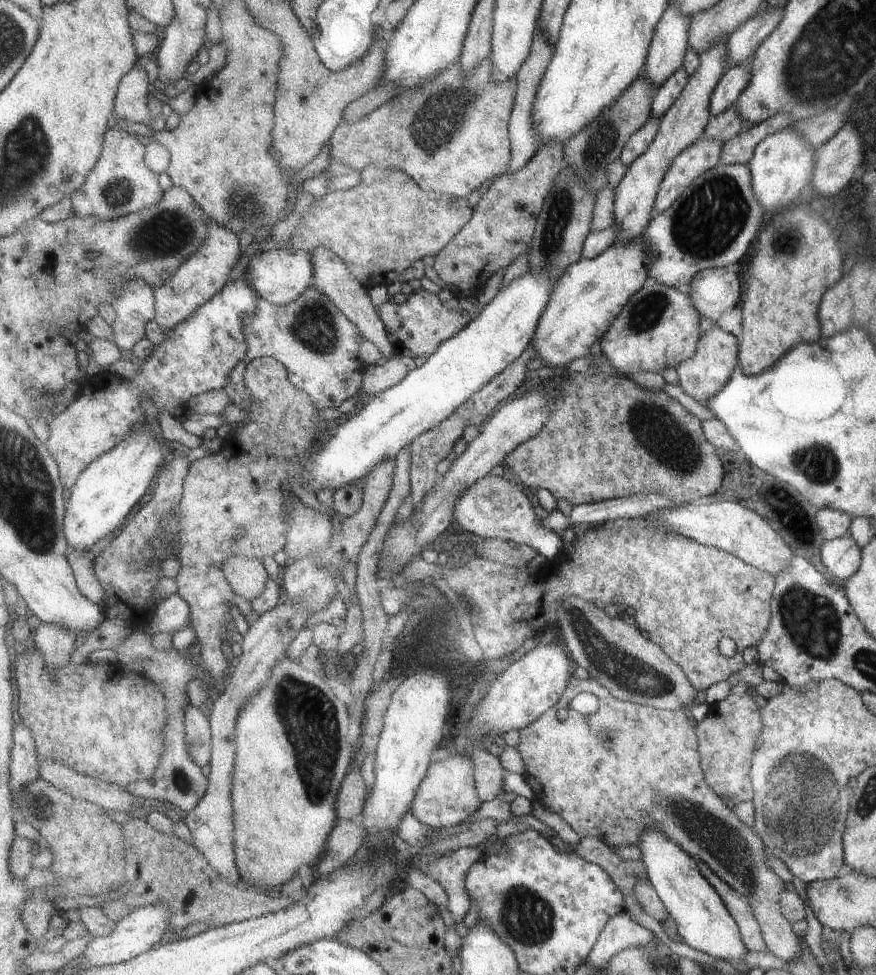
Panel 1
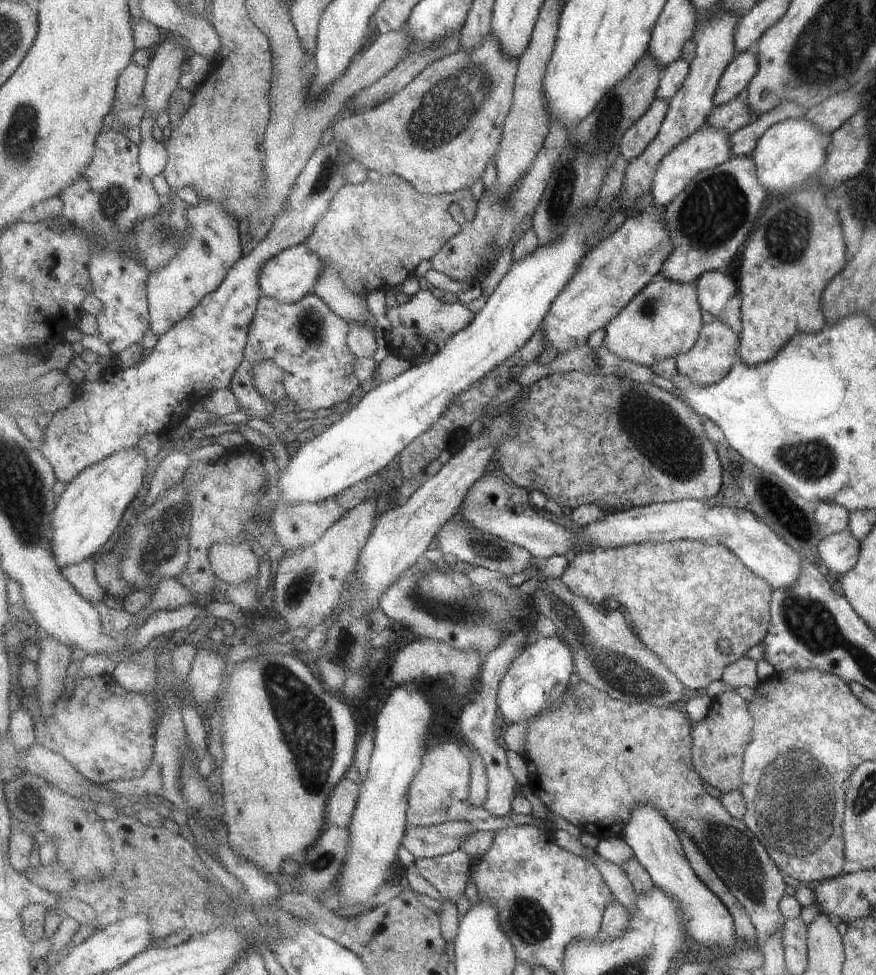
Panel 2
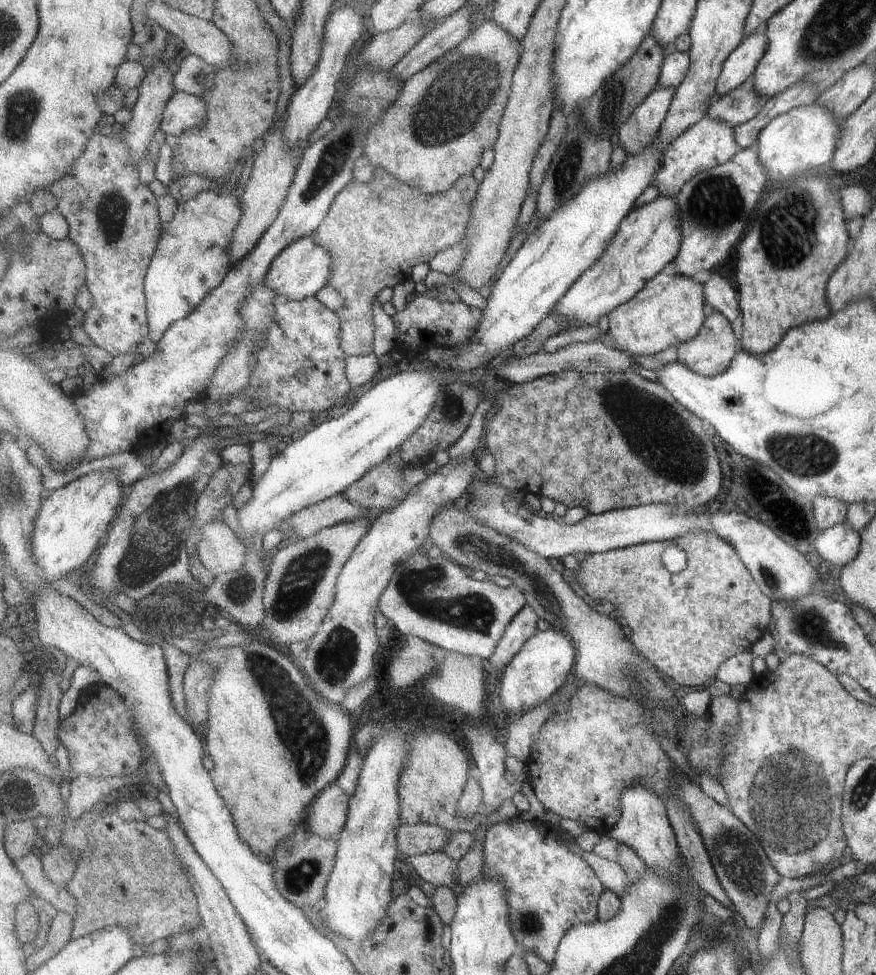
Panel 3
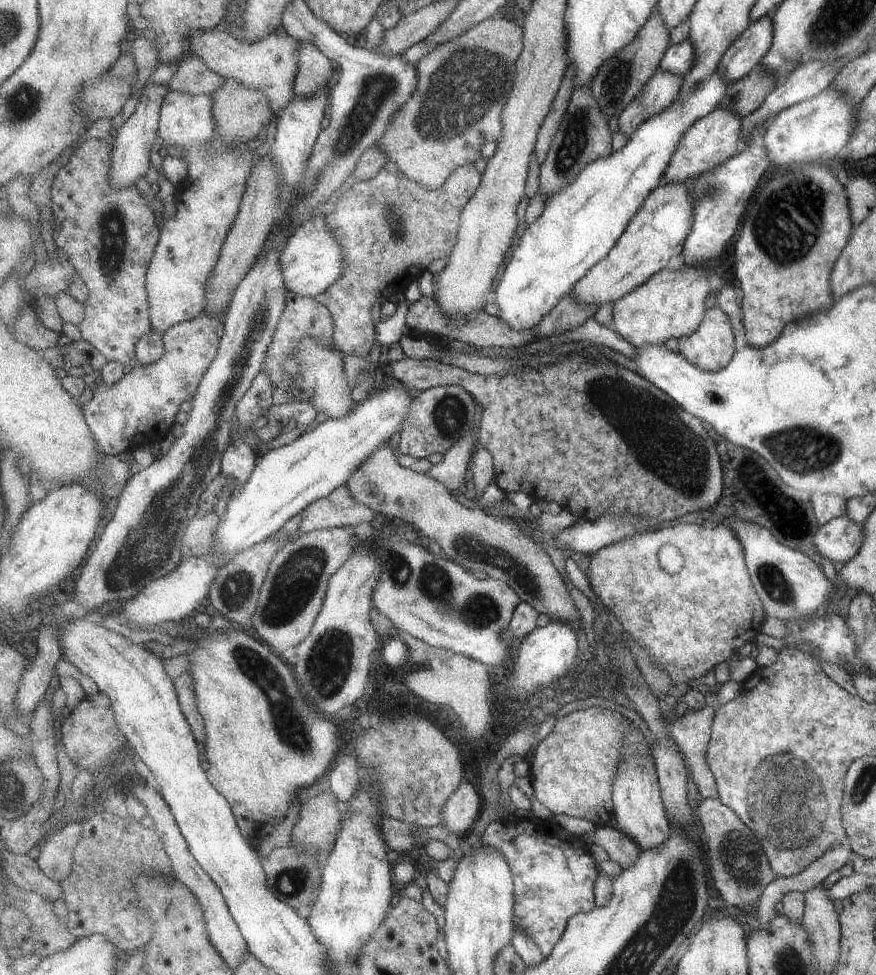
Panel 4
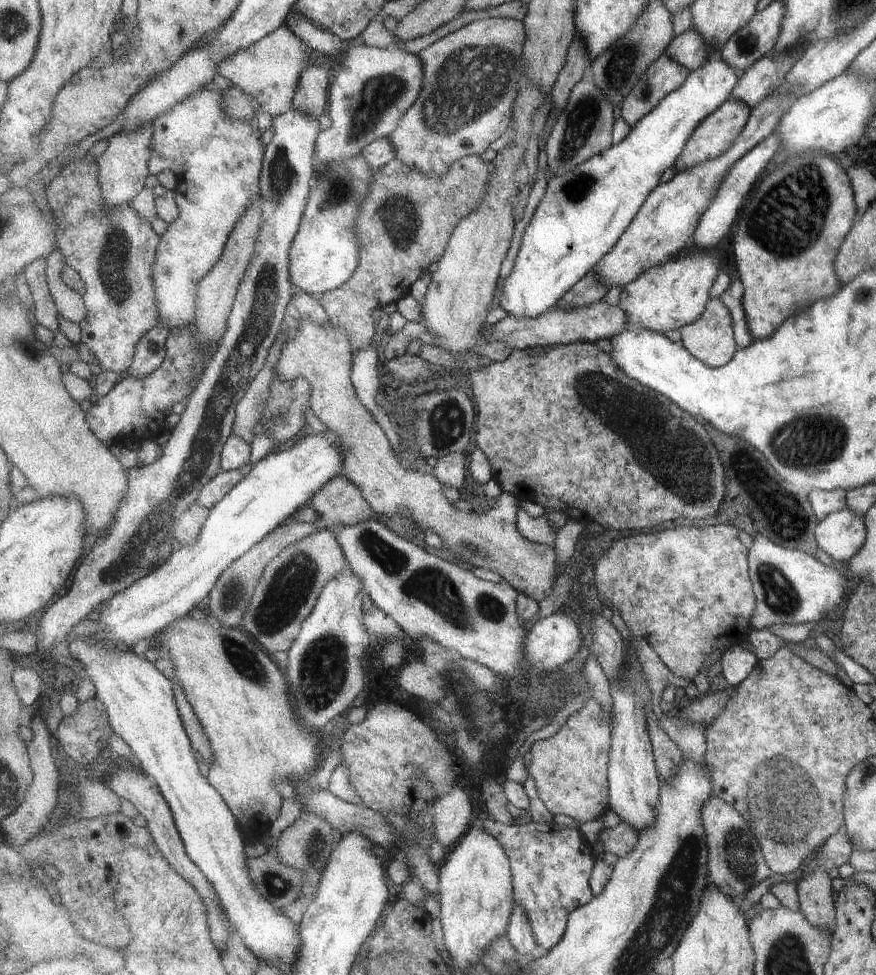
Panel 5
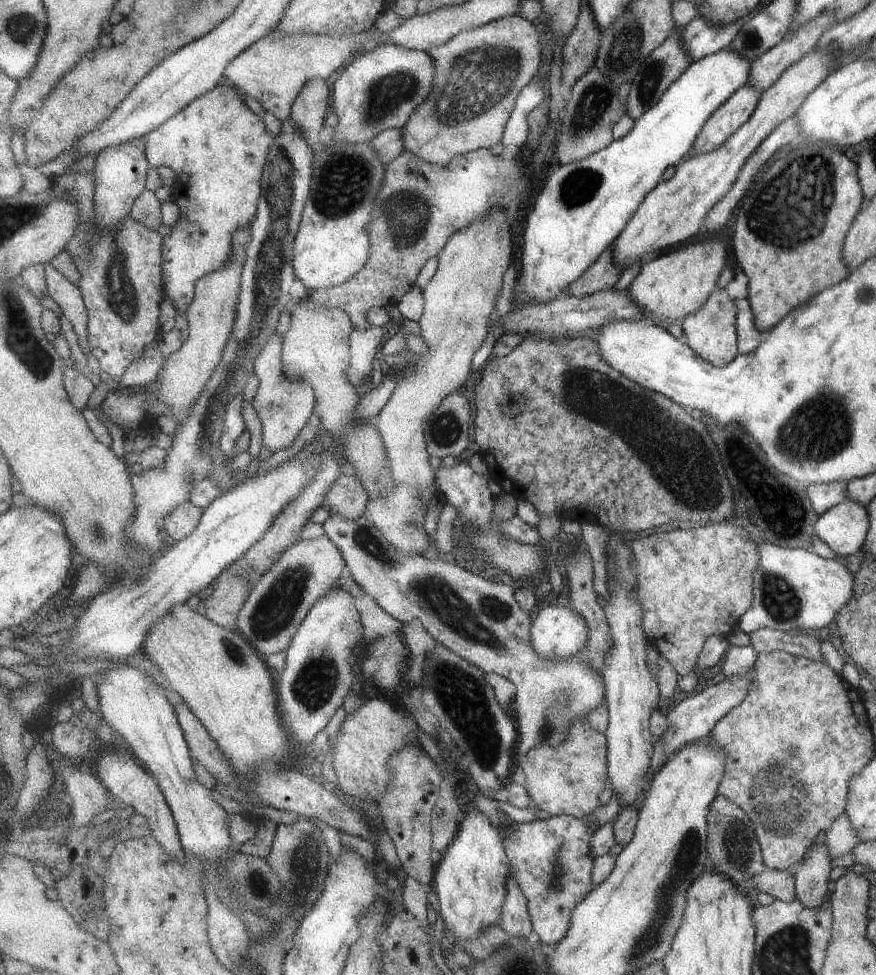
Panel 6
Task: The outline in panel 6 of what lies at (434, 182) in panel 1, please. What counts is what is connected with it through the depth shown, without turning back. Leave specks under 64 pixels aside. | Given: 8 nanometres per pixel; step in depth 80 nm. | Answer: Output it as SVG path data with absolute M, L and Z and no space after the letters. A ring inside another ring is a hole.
M513 15L460 32L450 41L426 50L435 66L434 89L428 101L417 107L416 113L402 128L405 153L408 151L432 165L448 167L455 157L497 146L503 140L505 126L516 109L516 100L539 72L542 63L539 45L543 38L535 23Z

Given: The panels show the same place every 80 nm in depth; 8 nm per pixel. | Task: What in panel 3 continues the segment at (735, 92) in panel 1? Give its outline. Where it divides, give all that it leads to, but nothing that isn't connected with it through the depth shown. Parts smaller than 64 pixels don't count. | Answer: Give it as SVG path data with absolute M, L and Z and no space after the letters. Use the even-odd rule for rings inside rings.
M759 25L748 37L741 41L737 50L724 62L718 80L716 94L718 98L738 89L747 78L751 77L766 45L764 26Z

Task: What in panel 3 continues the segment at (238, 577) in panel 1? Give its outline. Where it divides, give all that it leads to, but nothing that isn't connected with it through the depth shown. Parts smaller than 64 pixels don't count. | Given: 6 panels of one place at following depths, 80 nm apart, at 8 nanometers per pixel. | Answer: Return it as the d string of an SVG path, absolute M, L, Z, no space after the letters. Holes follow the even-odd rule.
M215 521L202 528L198 554L209 578L243 568L247 549L237 534L223 521Z

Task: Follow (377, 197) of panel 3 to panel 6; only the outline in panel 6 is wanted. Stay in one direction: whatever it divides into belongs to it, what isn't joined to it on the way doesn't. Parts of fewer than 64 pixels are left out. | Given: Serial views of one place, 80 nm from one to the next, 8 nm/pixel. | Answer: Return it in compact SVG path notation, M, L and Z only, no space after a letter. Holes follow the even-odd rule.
M523 148L513 159L505 160L505 158L499 157L500 154L495 156L489 149L479 149L455 157L448 167L442 167L425 162L408 151L401 153L391 164L386 166L384 185L379 192L375 206L373 206L373 222L368 224L371 248L369 260L364 269L342 285L310 292L309 298L316 303L322 303L328 309L344 310L357 330L367 331L373 328L367 320L369 308L398 305L414 287L415 280L421 274L423 266L431 258L439 258L445 245L448 244L448 240L458 230L469 226L473 221L486 214L492 213L495 209L505 210L511 202L517 203L516 205L519 206L529 196L531 188L529 185L533 179L529 178L528 169L525 169L526 175L523 174L524 169L523 164L520 163L522 161L519 158L520 155L529 157L530 153Z

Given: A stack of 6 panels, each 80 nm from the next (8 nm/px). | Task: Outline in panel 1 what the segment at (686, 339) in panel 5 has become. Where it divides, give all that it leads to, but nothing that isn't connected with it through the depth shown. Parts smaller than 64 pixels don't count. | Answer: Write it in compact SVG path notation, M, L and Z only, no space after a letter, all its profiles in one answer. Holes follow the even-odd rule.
M717 325L701 335L700 344L697 345L696 355L683 361L677 369L679 384L683 391L691 396L702 406L708 403L708 399L718 395L727 386L736 372L740 360L740 339L735 335L724 331Z

